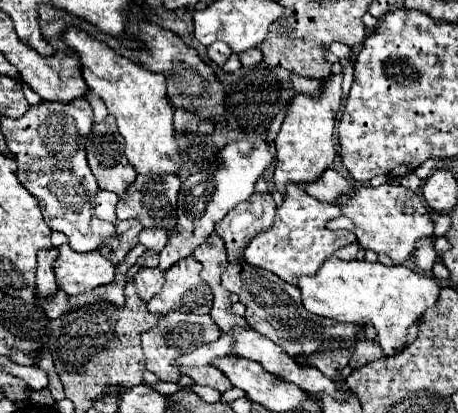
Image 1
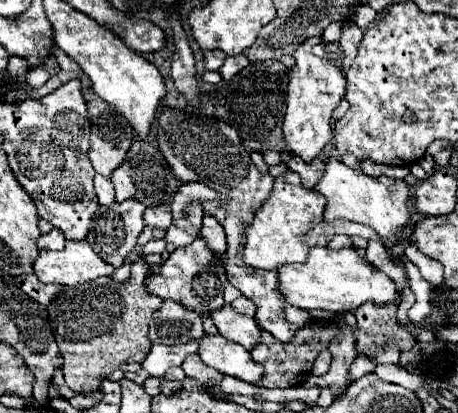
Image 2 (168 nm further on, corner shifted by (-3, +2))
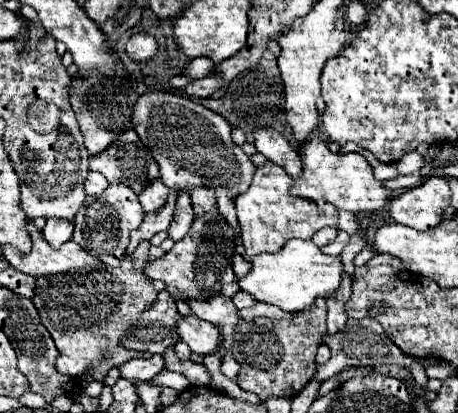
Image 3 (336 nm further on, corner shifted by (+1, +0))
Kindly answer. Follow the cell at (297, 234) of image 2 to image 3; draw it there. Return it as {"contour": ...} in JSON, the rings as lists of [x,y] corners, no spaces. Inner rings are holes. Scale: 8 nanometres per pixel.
{"contour":[[[264,165],[256,167],[256,175],[246,193],[236,197],[236,213],[238,213],[238,227],[240,239],[246,249],[246,259],[260,255],[260,253],[274,253],[286,239],[310,239],[318,229],[338,225],[338,213],[334,207],[324,205],[320,209],[314,201],[302,197],[290,197],[288,189],[292,187],[292,177],[278,165]]]}

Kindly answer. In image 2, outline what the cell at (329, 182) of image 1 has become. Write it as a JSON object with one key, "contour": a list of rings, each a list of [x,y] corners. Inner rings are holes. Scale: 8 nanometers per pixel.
{"contour":[[[288,157],[286,165],[302,177],[302,185],[306,189],[314,189],[314,185],[322,179],[322,173],[326,171],[326,163],[322,159],[314,159],[312,163],[304,163],[298,157]]]}

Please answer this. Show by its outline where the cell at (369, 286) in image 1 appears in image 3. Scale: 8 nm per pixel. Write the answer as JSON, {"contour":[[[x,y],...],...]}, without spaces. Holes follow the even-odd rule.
{"contour":[[[290,239],[276,253],[262,253],[250,259],[250,271],[238,279],[240,291],[250,293],[260,303],[270,303],[282,311],[302,311],[312,305],[316,297],[326,297],[334,293],[342,281],[344,265],[340,257],[324,255],[312,241]]]}

